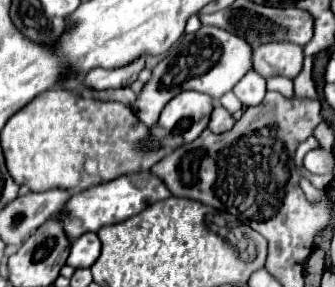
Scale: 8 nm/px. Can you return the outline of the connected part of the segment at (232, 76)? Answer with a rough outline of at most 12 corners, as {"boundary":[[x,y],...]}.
{"boundary":[[202,25],[182,35],[134,101],[154,127],[194,89],[220,99],[248,71],[252,45]]}

